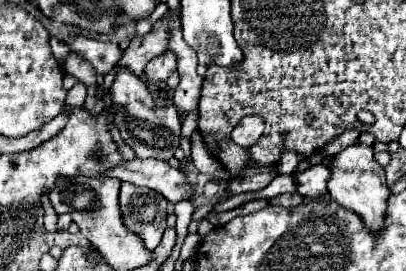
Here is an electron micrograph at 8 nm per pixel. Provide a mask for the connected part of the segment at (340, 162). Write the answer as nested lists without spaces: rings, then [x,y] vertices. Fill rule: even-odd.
[[[350,145],[344,151],[340,151],[334,159],[334,163],[330,165],[332,177],[328,181],[328,193],[330,197],[344,209],[354,211],[356,215],[360,215],[364,227],[374,233],[380,235],[384,229],[384,221],[386,221],[386,207],[388,207],[388,197],[390,197],[390,189],[386,187],[386,177],[384,177],[384,169],[376,163],[374,153],[368,145]]]

